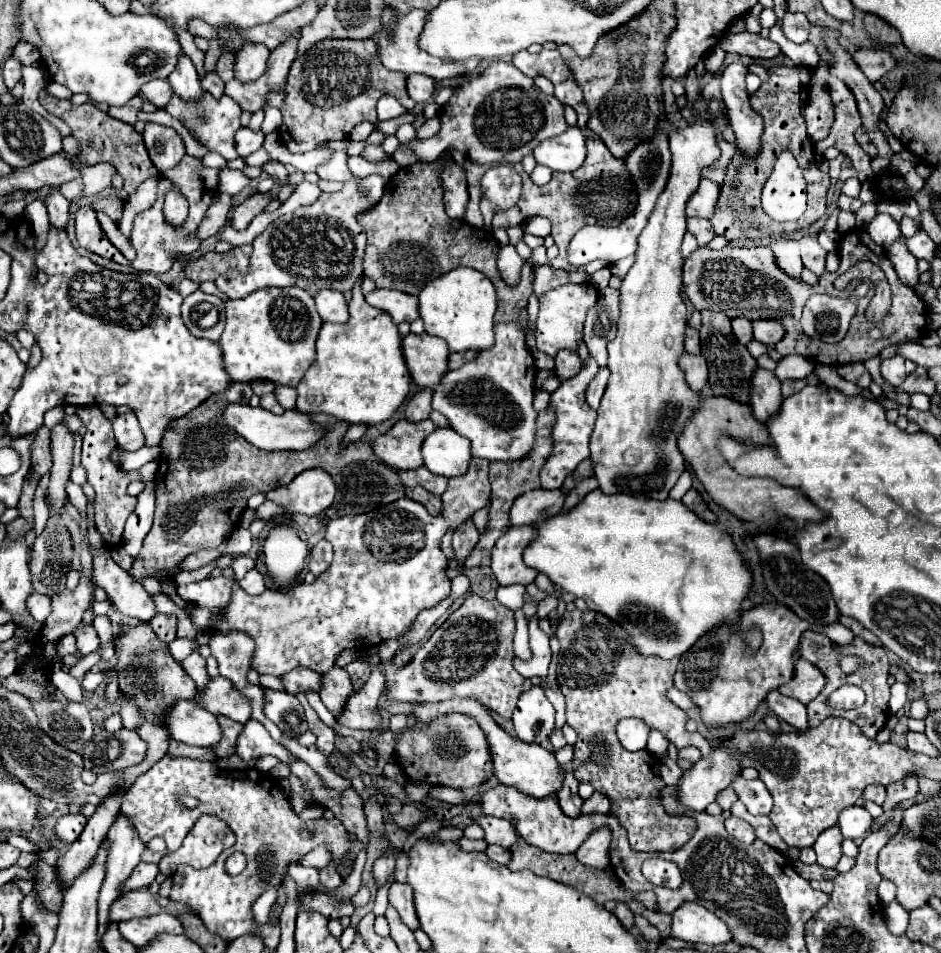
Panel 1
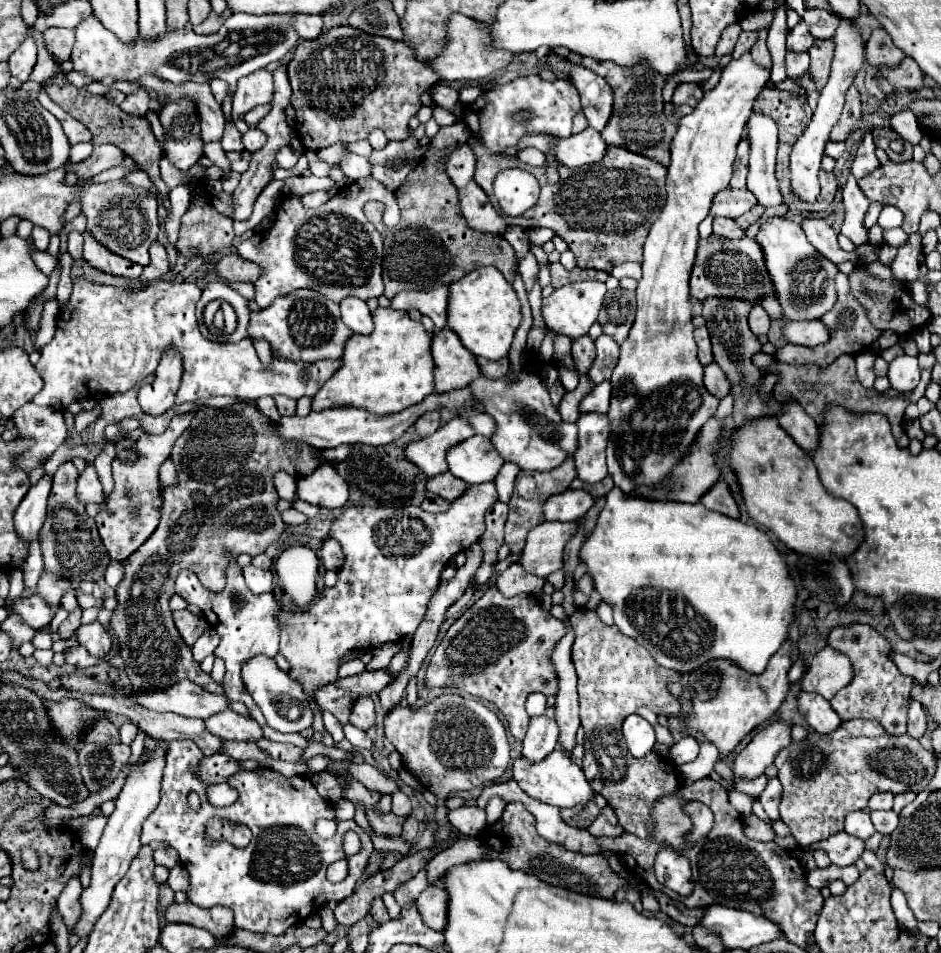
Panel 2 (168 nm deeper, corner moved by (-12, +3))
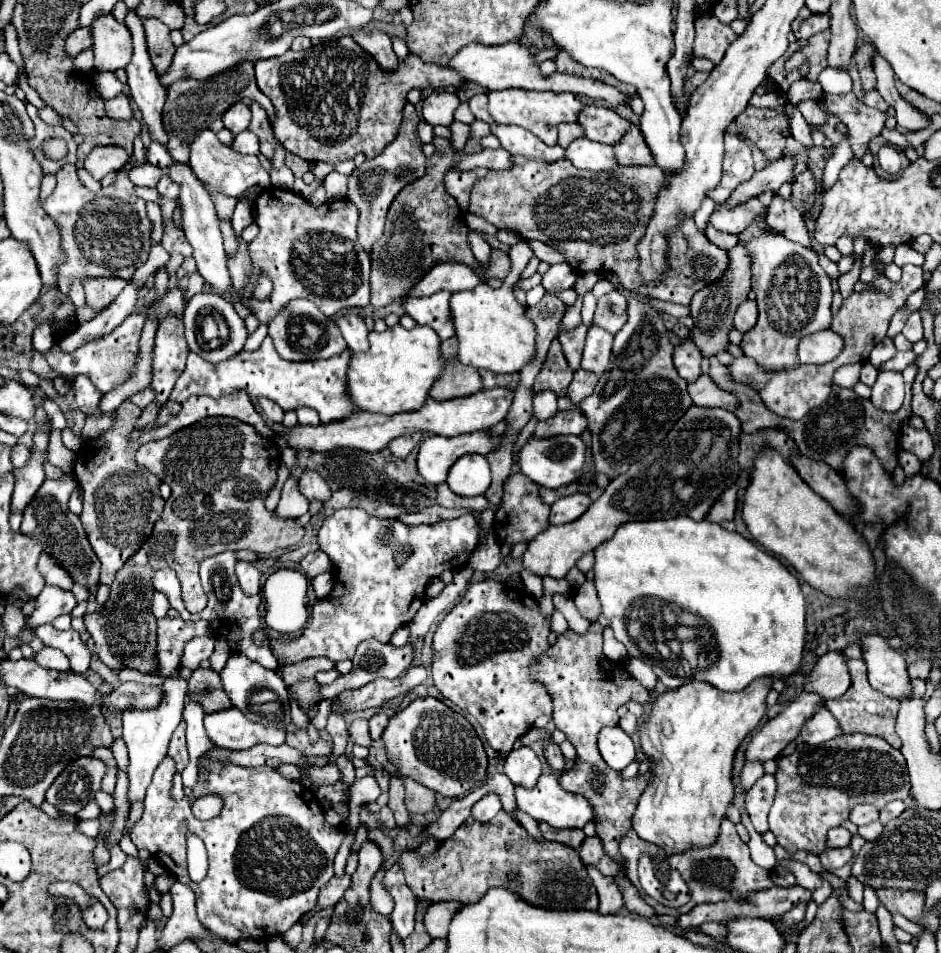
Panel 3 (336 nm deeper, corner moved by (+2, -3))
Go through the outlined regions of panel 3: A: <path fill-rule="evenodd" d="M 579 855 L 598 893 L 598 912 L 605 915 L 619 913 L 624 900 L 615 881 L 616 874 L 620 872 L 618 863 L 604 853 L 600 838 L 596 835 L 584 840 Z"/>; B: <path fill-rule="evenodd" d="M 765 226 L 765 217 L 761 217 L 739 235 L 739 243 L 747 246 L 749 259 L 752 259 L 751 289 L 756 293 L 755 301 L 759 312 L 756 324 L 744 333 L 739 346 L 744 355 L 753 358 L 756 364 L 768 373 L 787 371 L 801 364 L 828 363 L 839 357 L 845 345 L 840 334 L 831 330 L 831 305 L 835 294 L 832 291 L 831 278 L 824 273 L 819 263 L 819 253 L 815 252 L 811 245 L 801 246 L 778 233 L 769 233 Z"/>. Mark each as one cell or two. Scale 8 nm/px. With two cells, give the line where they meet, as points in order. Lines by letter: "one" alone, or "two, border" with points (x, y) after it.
A: two, border (586, 866), (592, 865), (605, 875), (614, 877)
B: two, border (830, 329), (805, 335), (798, 342), (796, 352), (801, 363)

